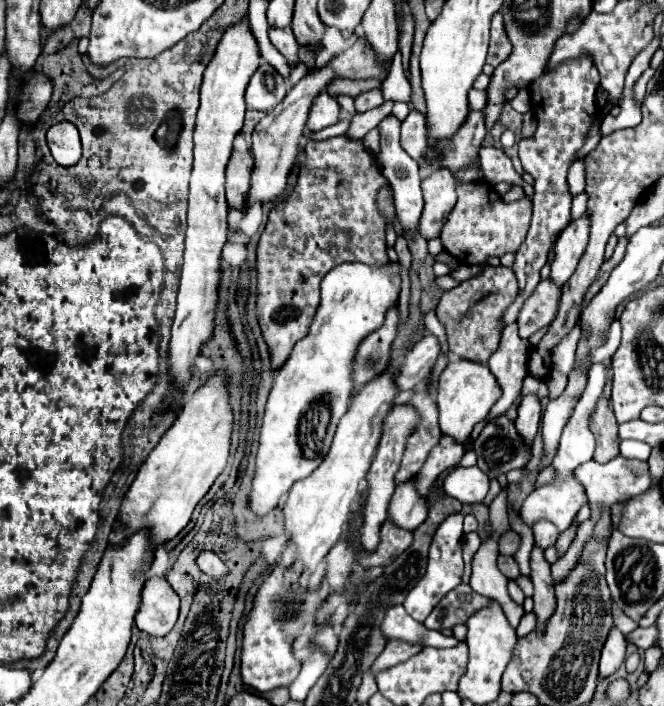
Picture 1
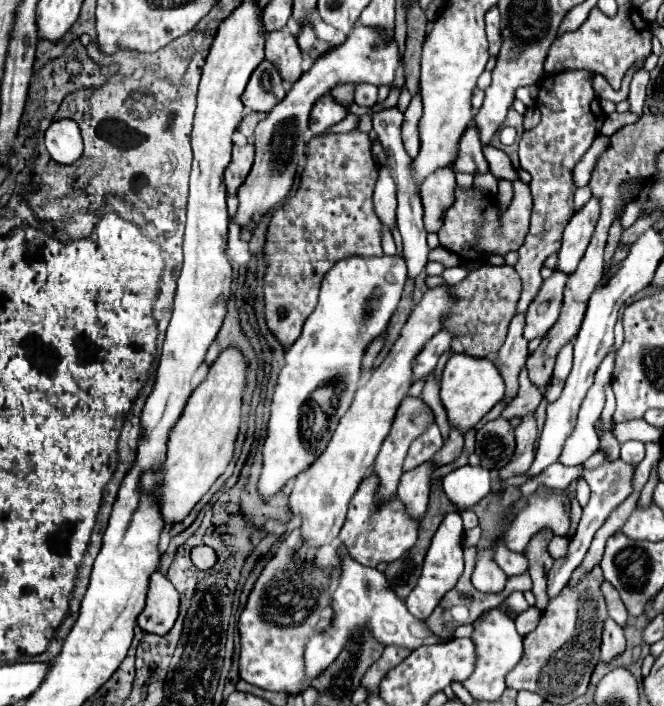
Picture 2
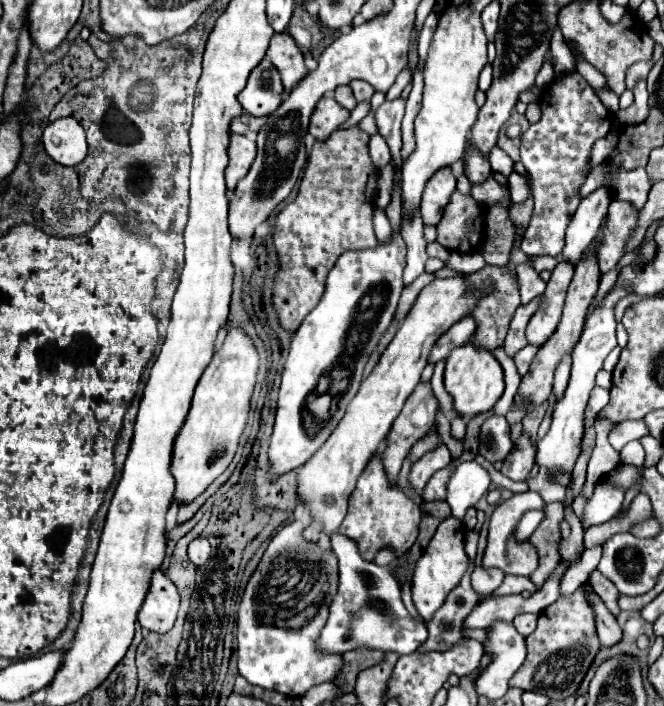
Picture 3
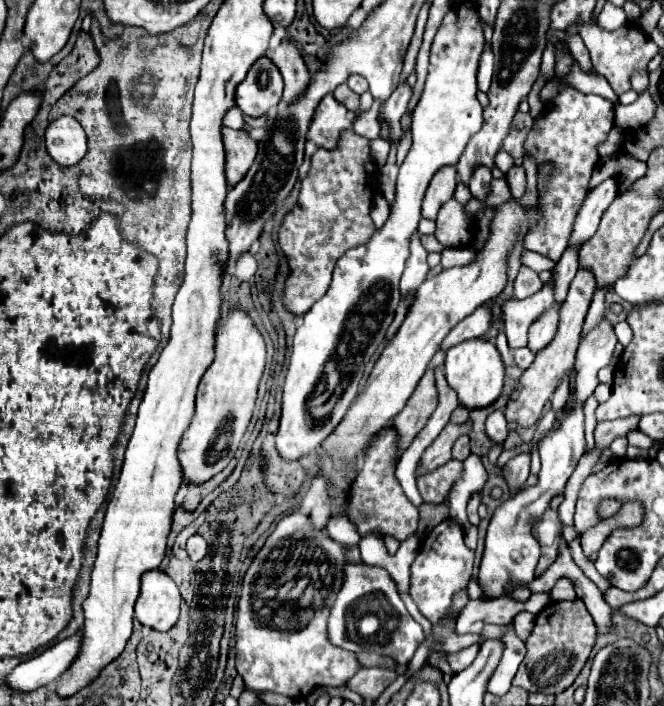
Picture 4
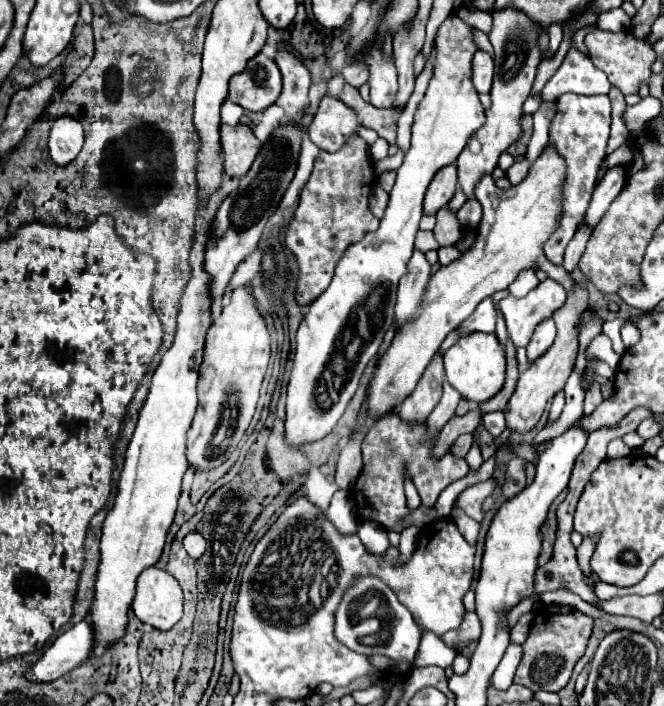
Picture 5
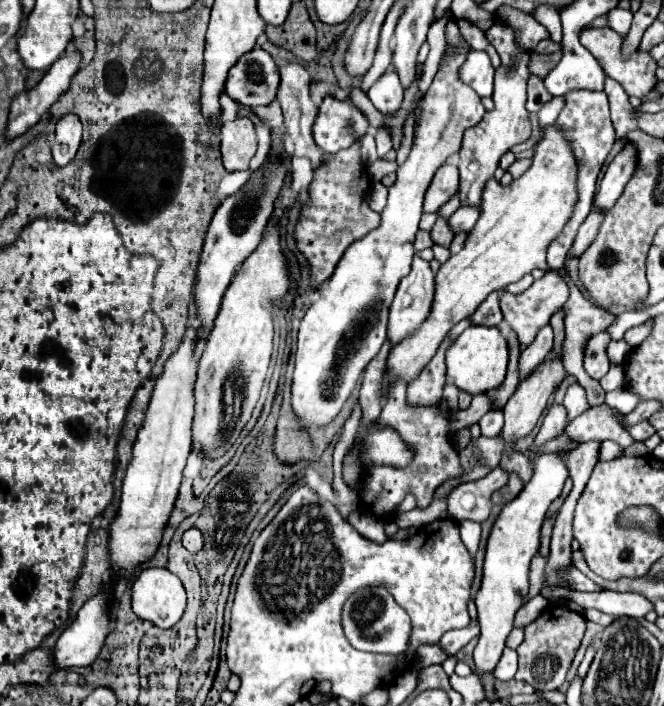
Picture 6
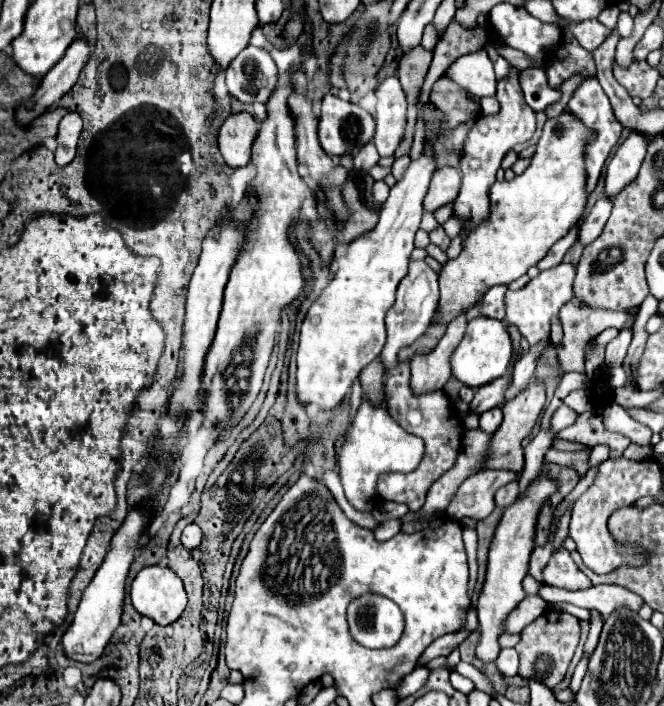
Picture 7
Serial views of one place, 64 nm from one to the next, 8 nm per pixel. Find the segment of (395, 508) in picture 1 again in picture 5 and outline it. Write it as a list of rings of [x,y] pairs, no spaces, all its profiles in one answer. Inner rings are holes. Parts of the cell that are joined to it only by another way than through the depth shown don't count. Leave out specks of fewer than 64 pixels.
[[[472,410],[468,412],[466,416],[454,416],[442,430],[440,430],[440,436],[436,438],[434,442],[434,448],[432,448],[432,456],[434,458],[442,458],[450,446],[454,444],[454,440],[460,436],[460,434],[466,434],[466,432],[474,432],[476,426],[480,422],[480,414],[478,410]]]

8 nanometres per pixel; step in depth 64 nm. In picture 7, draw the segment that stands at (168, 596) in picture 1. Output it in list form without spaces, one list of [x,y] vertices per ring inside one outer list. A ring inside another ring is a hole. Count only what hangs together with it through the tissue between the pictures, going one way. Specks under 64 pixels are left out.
[[[166,566],[142,568],[132,582],[130,596],[134,610],[160,626],[172,624],[186,608],[182,580]]]

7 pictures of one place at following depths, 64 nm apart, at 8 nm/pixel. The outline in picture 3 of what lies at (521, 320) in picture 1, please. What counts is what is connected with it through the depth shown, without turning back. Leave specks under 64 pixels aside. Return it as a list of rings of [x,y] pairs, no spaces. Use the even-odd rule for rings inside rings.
[[[560,262],[554,268],[544,294],[540,296],[542,302],[526,326],[526,338],[530,344],[536,344],[536,346],[544,344],[548,340],[548,336],[552,336],[552,332],[556,330],[560,316],[562,316],[566,290],[572,280],[572,272],[574,272],[574,268],[564,262]]]

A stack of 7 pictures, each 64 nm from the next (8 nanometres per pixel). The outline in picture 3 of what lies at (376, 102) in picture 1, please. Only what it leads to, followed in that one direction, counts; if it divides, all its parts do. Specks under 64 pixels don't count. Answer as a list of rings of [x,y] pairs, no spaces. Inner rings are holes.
[[[354,80],[354,82],[350,82],[350,88],[352,88],[354,98],[356,98],[358,102],[366,102],[366,100],[370,100],[372,94],[376,92],[368,82],[362,82],[362,80]]]

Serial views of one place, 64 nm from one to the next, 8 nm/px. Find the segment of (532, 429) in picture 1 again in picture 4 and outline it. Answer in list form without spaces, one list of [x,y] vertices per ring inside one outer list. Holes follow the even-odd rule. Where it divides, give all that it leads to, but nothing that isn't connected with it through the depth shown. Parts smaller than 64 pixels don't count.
[[[524,452],[524,454],[510,458],[506,462],[506,466],[502,468],[502,474],[508,482],[510,492],[518,492],[526,484],[526,478],[530,474],[530,452]]]

